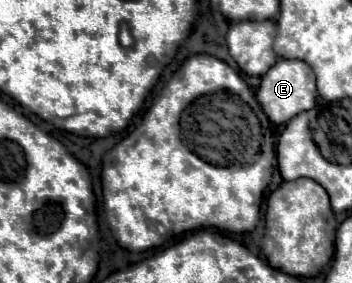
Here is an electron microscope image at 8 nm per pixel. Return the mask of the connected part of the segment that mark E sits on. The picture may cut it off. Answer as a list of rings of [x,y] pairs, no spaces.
[[[278,59],[266,75],[262,75],[260,87],[256,91],[256,99],[260,101],[264,113],[270,117],[274,125],[288,123],[294,115],[308,111],[316,105],[316,79],[310,65],[298,59]]]

